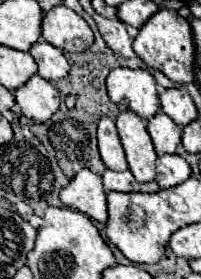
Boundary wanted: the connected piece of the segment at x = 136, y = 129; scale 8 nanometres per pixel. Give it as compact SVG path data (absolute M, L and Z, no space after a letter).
M122 110L116 118L116 128L126 152L128 170L134 174L138 182L150 182L156 178L156 152L150 140L150 134L146 130L146 122L130 112Z

